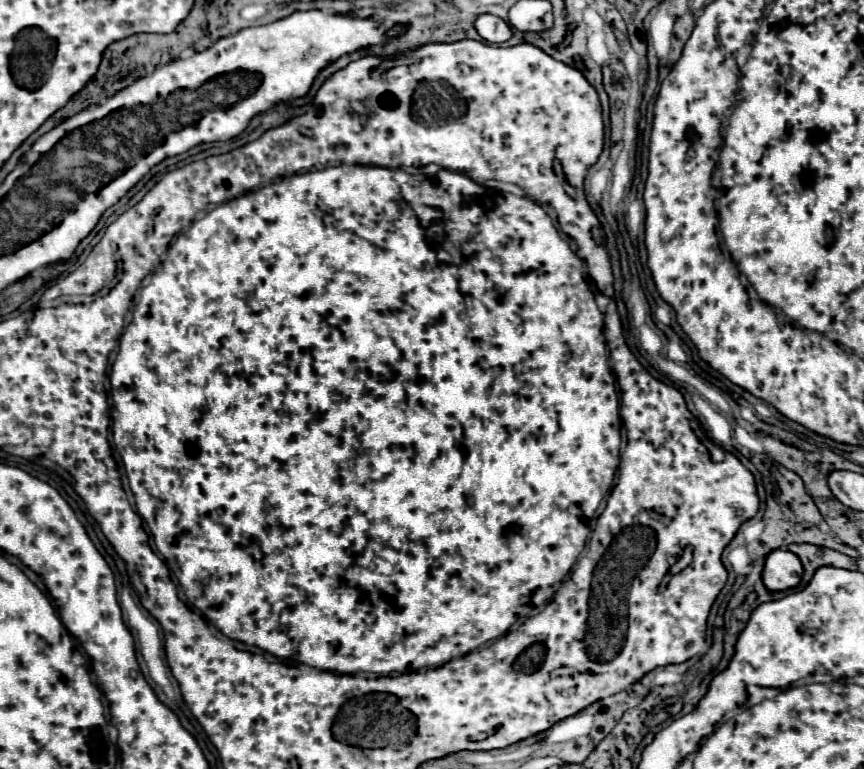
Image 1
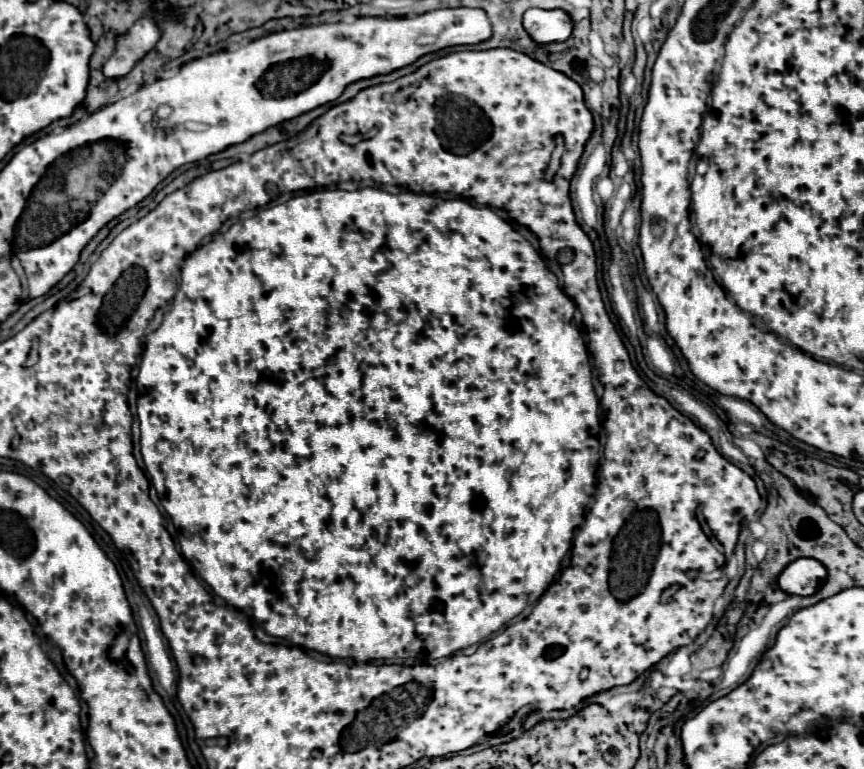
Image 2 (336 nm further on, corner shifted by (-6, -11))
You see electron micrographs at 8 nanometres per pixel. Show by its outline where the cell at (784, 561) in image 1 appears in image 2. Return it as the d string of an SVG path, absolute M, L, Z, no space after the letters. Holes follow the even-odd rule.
M796 559L778 577L782 591L790 595L812 595L826 583L826 567L816 559Z

